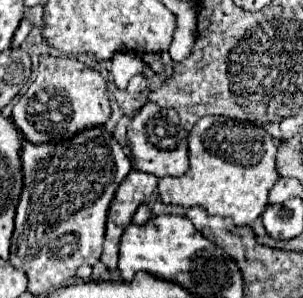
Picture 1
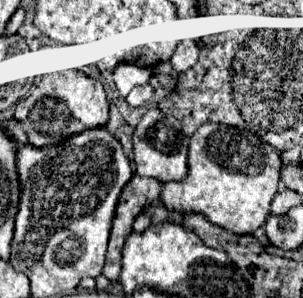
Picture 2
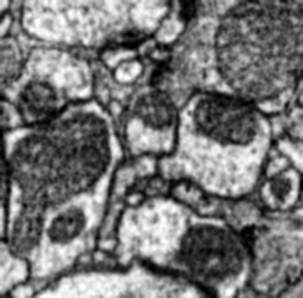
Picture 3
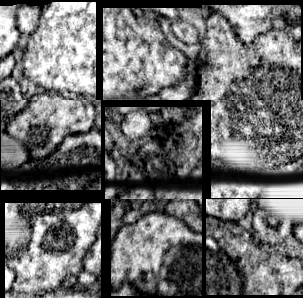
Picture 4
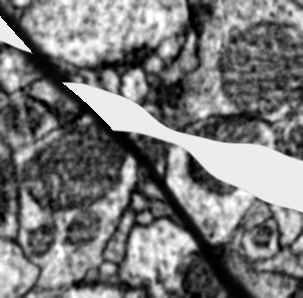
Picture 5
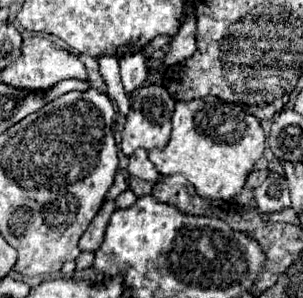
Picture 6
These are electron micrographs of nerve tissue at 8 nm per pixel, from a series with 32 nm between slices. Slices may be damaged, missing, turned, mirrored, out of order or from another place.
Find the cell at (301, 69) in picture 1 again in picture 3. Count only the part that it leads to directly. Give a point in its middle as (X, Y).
(249, 40)

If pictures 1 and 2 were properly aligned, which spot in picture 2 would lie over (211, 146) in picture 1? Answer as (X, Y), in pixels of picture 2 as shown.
(213, 154)

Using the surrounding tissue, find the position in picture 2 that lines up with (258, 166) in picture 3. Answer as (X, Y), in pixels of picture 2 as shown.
(266, 201)

